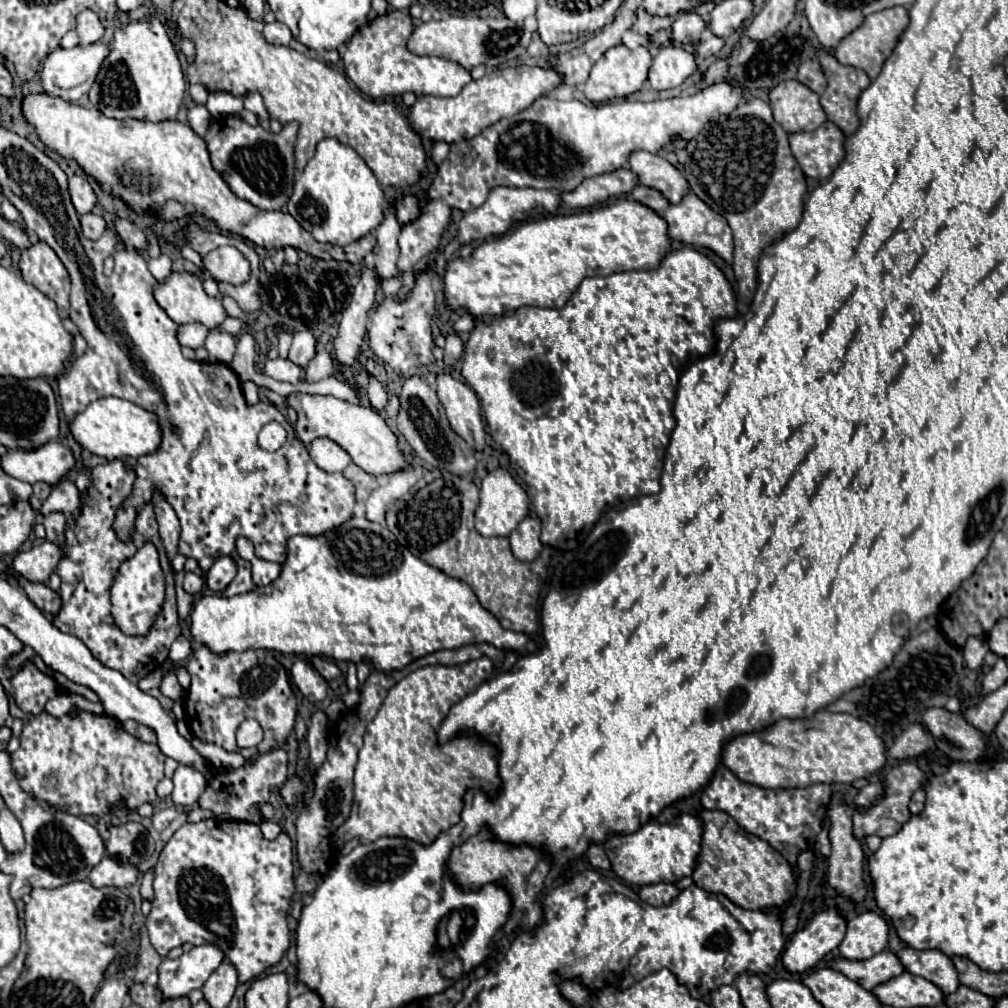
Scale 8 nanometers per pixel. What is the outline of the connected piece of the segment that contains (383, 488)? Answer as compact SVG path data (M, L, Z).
M412 466L390 476L382 476L380 486L366 500L366 518L384 524L386 512L394 506L398 498L402 498L418 482L420 476L422 476L420 466Z

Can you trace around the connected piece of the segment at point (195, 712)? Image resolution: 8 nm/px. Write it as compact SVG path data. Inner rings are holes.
M198 646L192 652L192 656L188 658L186 668L192 676L192 684L190 684L186 698L184 698L184 714L186 714L186 722L188 722L188 728L194 738L198 738L202 742L218 744L226 752L240 752L246 760L252 760L256 754L262 754L262 752L268 752L274 748L282 748L286 744L286 738L292 732L294 720L296 720L296 698L290 688L290 680L286 676L286 670L282 668L280 662L274 660L274 656L270 656L266 650L214 654L208 646ZM246 718L254 718L260 722L260 726L264 730L264 742L256 748L240 750L236 746L236 730L238 730L240 722Z

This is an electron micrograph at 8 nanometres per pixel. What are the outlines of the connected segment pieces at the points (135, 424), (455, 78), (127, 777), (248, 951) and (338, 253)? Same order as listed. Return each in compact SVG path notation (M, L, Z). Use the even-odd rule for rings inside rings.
M100 398L92 402L84 412L80 412L72 422L70 430L74 438L92 454L104 456L108 460L114 458L140 458L144 454L152 454L160 448L162 432L158 424L158 414L144 410L138 404L132 404L122 398Z
M394 10L390 14L378 16L366 26L362 26L348 42L344 54L346 76L370 98L400 96L404 92L414 92L416 96L456 96L472 78L462 66L430 56L416 56L406 48L410 34L414 32L414 22L410 14Z
M80 710L76 718L70 718L68 714L54 718L46 712L34 716L22 730L20 748L12 754L12 768L22 790L30 792L34 798L46 800L48 804L54 804L54 808L62 808L74 816L102 816L110 814L110 806L118 800L124 800L132 810L144 802L154 804L158 800L156 784L164 776L164 760L166 756L162 756L156 744L146 744L130 736L112 716L96 716Z
M208 818L180 826L154 870L154 900L146 928L160 956L184 942L216 944L238 968L238 980L248 982L278 964L288 950L286 912L296 892L290 840L266 840L256 824Z
M48 94L26 96L22 100L22 110L50 150L76 160L86 174L94 176L108 192L120 196L132 208L156 210L164 220L178 220L194 212L204 214L214 220L220 230L240 234L256 246L268 250L292 246L322 260L348 260L352 264L360 264L376 244L374 234L368 234L346 248L316 242L288 212L266 212L238 198L224 182L222 174L212 168L206 142L184 122L164 120L152 124L146 120L112 120L102 116L98 110L82 108ZM122 172L150 176L154 188L148 192L142 192L136 186L126 188L120 182Z

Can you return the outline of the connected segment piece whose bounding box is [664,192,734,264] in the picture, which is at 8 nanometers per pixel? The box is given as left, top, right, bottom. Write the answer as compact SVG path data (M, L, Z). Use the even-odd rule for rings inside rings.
M690 192L680 204L672 204L666 210L664 220L668 222L668 236L672 240L698 248L708 248L716 252L722 260L726 260L726 264L732 264L734 242L730 226L718 212L714 212L698 196L694 196L694 192ZM710 220L720 220L724 224L722 234L712 236L706 232Z

